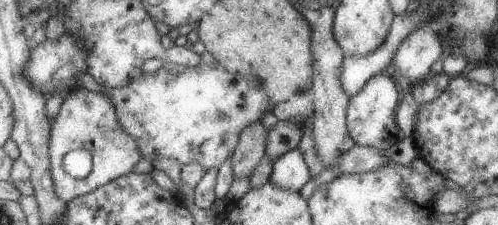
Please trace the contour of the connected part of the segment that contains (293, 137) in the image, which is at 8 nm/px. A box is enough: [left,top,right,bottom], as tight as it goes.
[266,121,303,160]

